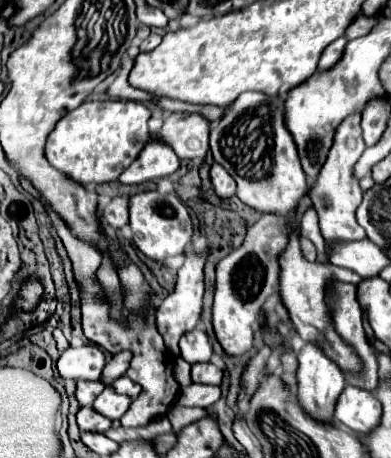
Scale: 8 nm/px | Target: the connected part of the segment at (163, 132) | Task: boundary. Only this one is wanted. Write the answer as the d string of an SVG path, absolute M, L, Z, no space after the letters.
M173 112L153 138L169 144L181 160L203 160L209 150L209 122L201 114Z

